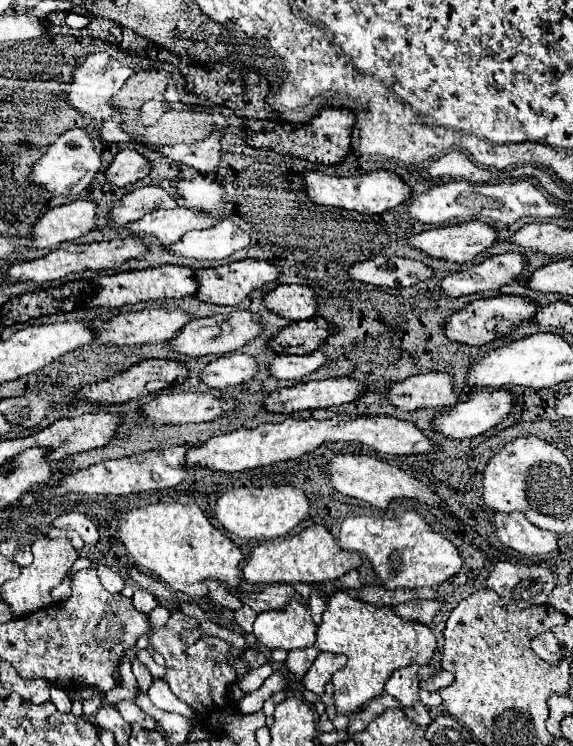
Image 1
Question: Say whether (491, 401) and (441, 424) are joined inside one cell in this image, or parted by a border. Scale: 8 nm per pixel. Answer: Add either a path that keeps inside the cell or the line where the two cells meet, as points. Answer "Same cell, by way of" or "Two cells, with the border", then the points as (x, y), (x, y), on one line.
Same cell, by way of (466, 416)

